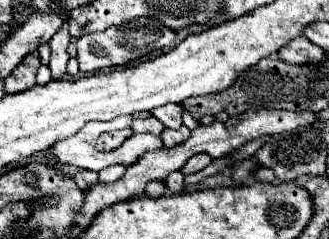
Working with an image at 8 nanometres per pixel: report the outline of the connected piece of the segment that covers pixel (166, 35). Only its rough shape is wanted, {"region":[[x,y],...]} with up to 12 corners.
{"region":[[146,18],[78,38],[82,72],[170,48],[176,34]]}

